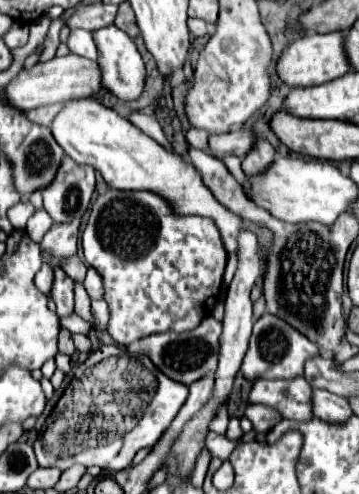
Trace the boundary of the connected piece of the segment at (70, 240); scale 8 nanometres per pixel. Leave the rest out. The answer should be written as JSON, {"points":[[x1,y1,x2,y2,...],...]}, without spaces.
{"points":[[74,219,74,221,68,221,68,223,54,223,48,229,40,247,54,255,52,267,60,267,62,257,70,257,70,255,76,253,78,229,80,229,80,219]]}

